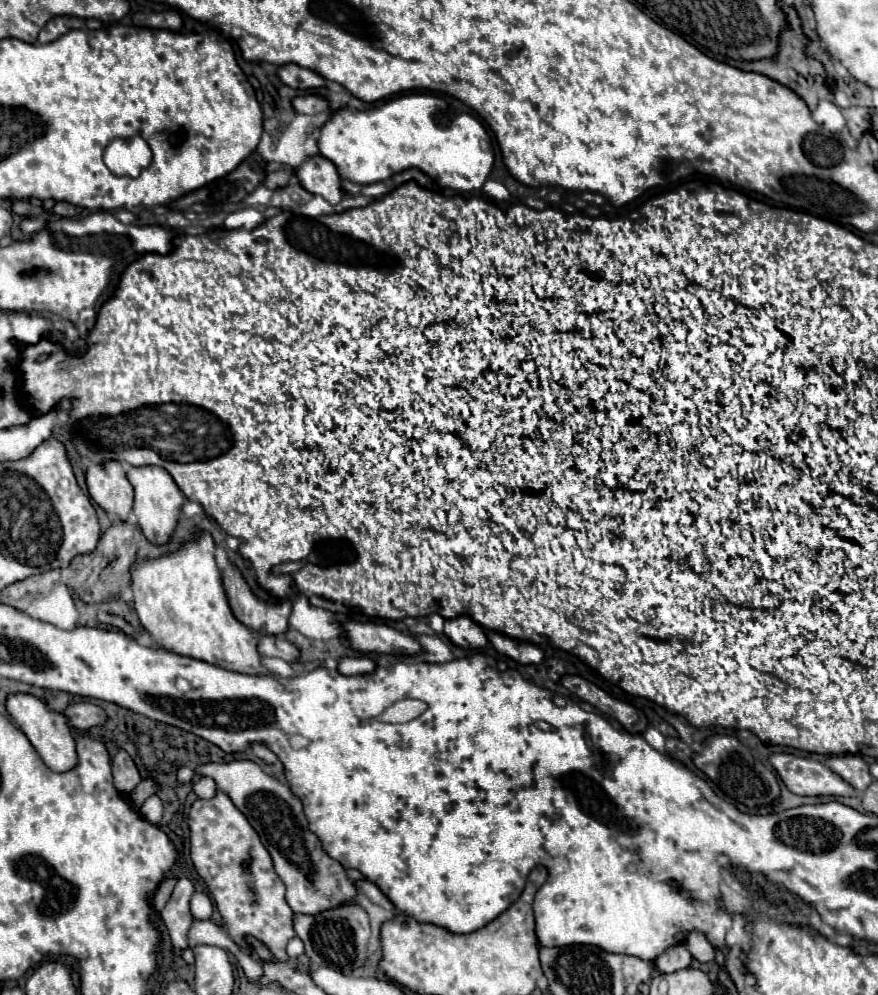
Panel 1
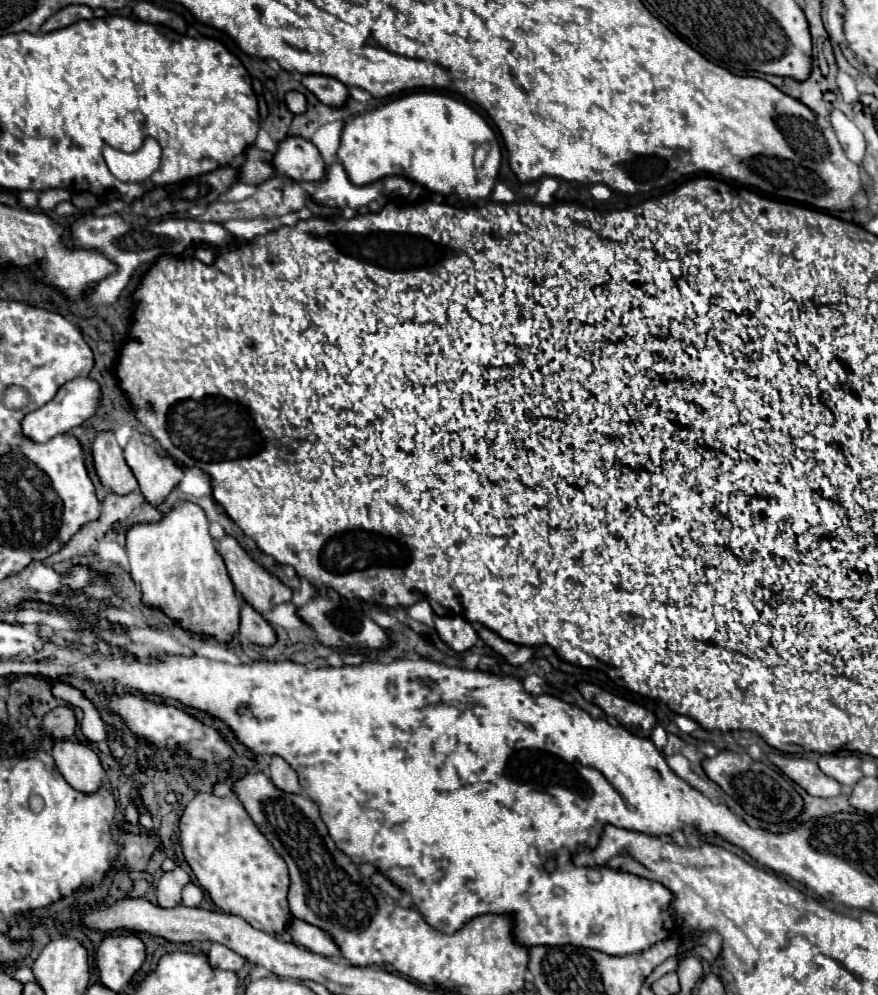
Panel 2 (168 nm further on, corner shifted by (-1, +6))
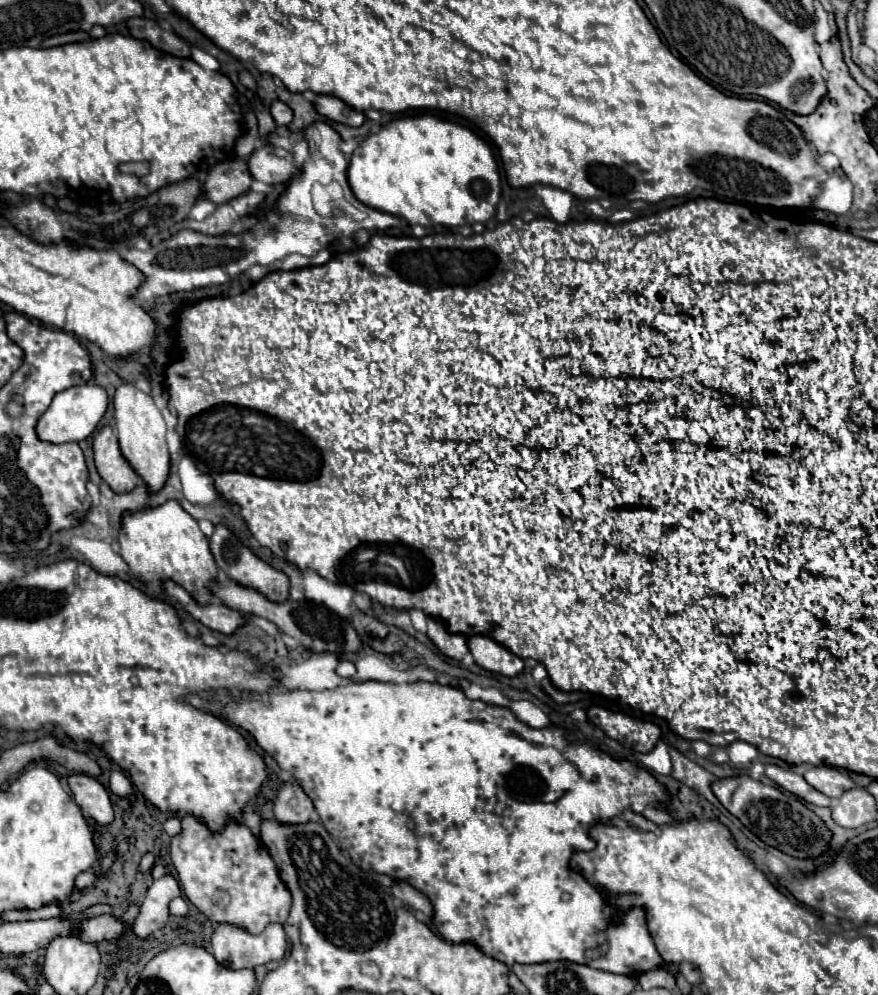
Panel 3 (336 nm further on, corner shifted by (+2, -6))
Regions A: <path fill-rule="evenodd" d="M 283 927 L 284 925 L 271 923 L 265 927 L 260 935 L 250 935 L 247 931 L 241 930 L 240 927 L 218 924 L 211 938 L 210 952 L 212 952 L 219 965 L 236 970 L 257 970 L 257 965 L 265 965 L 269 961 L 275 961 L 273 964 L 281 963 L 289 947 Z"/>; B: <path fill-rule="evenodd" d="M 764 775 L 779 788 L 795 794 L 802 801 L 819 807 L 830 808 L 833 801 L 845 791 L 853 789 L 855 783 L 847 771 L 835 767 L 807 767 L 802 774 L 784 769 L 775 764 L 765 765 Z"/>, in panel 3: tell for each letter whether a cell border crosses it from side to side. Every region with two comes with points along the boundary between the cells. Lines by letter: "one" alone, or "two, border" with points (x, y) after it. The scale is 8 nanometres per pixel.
A: one
B: two, border (802, 774), (810, 784), (826, 794), (832, 801)

